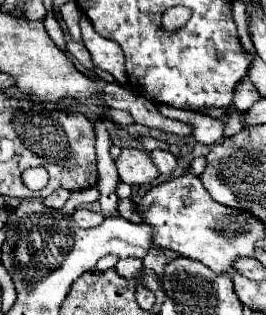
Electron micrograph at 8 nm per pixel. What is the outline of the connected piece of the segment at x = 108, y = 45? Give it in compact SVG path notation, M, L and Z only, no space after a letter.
M81 16L81 38L83 38L83 44L85 48L89 50L91 54L91 60L97 68L109 72L115 82L119 82L119 86L127 86L127 76L125 76L125 56L123 56L123 50L119 48L119 44L115 44L113 40L107 40L107 38L101 38L93 26L89 24L87 16Z

